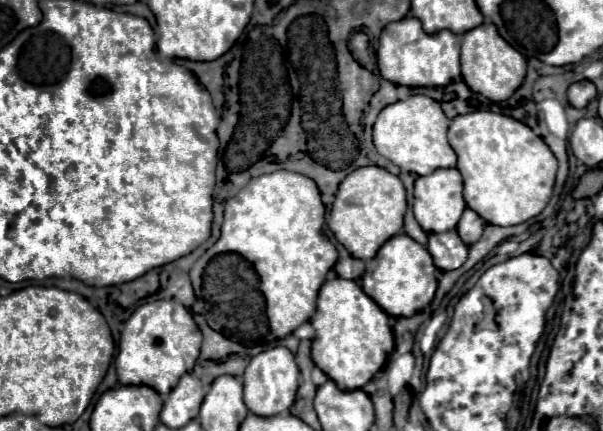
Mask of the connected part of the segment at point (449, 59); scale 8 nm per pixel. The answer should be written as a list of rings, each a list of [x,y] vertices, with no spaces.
[[[405,16],[403,20],[391,22],[383,28],[379,50],[377,50],[377,66],[385,80],[401,86],[447,86],[453,80],[461,78],[459,72],[459,36],[441,30],[437,34],[425,34],[421,22],[413,16]]]

